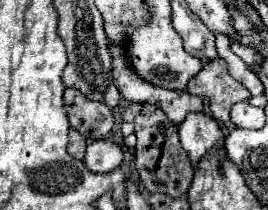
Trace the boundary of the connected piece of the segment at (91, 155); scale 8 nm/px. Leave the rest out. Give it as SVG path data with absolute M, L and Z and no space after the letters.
M94 140L88 144L84 164L92 172L112 172L124 160L124 148L114 140Z

